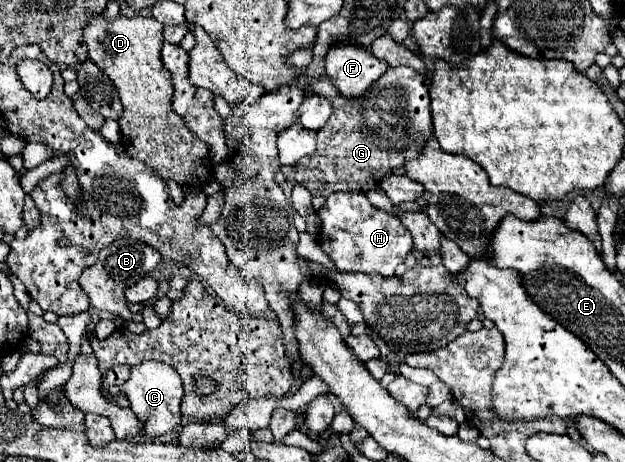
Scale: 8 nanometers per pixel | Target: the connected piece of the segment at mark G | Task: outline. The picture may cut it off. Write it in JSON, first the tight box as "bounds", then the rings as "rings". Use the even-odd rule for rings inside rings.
{"bounds":[296,68,432,196],"rings":[[[388,68],[372,88],[360,100],[342,98],[332,86],[328,76],[322,76],[312,84],[312,90],[320,96],[326,96],[334,104],[334,114],[328,118],[324,127],[317,132],[318,148],[314,154],[304,156],[296,164],[296,182],[308,188],[314,196],[328,196],[332,192],[350,190],[350,192],[368,192],[378,186],[384,176],[404,174],[404,162],[416,156],[418,144],[424,136],[432,132],[430,118],[430,98],[428,98],[428,80],[424,74],[414,72],[414,68]]]}

